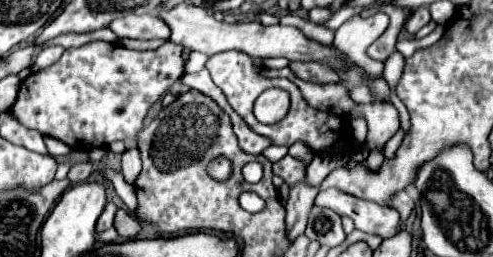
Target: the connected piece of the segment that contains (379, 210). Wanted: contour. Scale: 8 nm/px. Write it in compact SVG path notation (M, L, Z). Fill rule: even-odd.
M325 189L315 197L315 205L331 209L341 217L349 217L355 223L355 229L363 233L373 233L379 237L393 237L401 229L399 213L391 207L377 205L367 199L343 193L339 189Z

